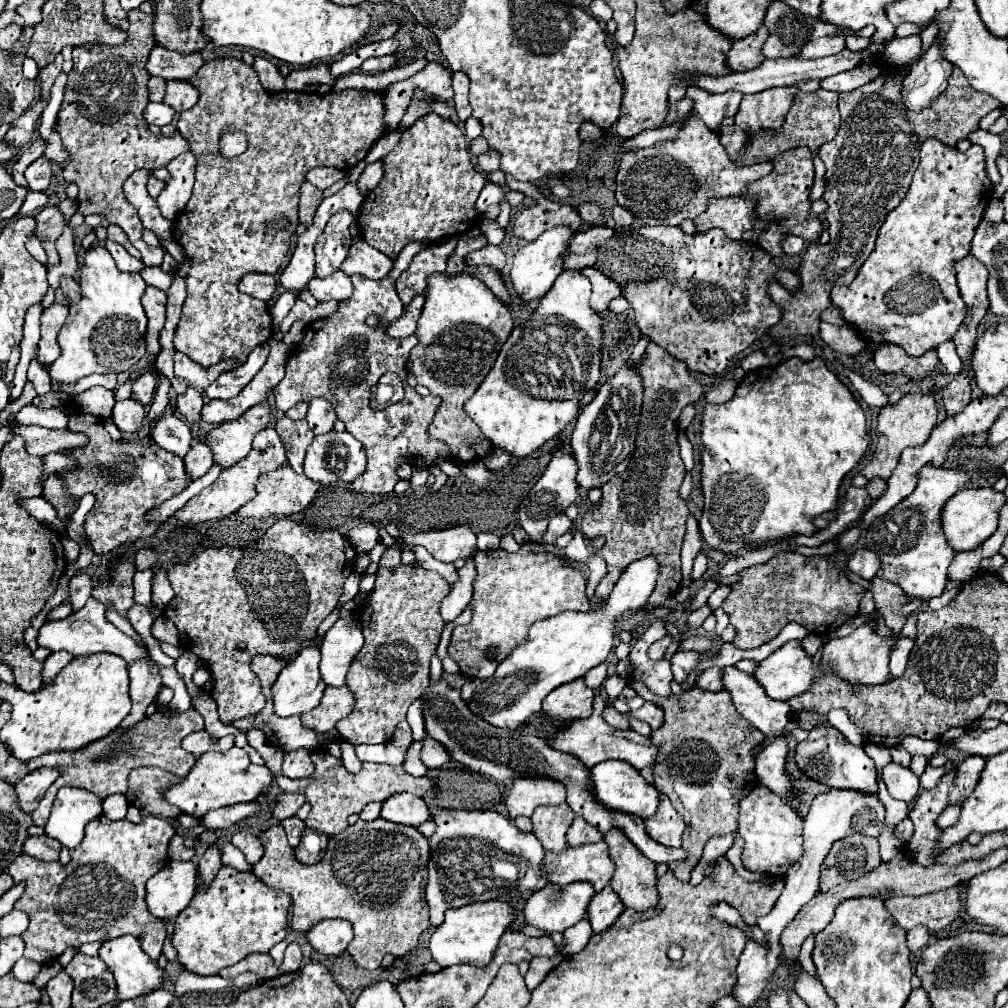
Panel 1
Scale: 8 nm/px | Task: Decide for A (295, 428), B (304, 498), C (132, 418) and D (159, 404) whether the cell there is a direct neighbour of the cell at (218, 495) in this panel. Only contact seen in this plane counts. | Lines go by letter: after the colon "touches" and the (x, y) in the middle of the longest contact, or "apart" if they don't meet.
A: touches (281, 443)
B: touches (256, 485)
C: apart
D: apart

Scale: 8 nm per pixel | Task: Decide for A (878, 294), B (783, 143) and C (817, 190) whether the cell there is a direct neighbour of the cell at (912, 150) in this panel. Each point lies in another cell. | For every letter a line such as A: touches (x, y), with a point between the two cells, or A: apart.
A: touches (889, 212)
B: touches (840, 122)
C: touches (825, 175)

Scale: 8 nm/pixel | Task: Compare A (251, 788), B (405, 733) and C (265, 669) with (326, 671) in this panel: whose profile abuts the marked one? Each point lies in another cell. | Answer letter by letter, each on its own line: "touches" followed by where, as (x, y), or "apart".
A: apart
B: apart
C: apart

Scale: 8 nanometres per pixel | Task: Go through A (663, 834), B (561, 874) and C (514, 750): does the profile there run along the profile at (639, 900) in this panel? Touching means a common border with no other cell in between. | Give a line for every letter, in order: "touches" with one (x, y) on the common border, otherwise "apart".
A: apart
B: touches (610, 858)
C: touches (633, 844)

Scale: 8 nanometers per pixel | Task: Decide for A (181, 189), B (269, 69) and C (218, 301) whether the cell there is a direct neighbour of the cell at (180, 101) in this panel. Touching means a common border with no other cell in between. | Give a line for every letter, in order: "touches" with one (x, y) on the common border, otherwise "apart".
A: apart
B: apart
C: touches (197, 100)

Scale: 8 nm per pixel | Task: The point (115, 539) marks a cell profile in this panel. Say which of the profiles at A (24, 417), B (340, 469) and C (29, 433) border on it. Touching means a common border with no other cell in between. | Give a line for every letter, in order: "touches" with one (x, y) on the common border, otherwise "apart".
A: touches (69, 417)
B: apart
C: touches (82, 432)

